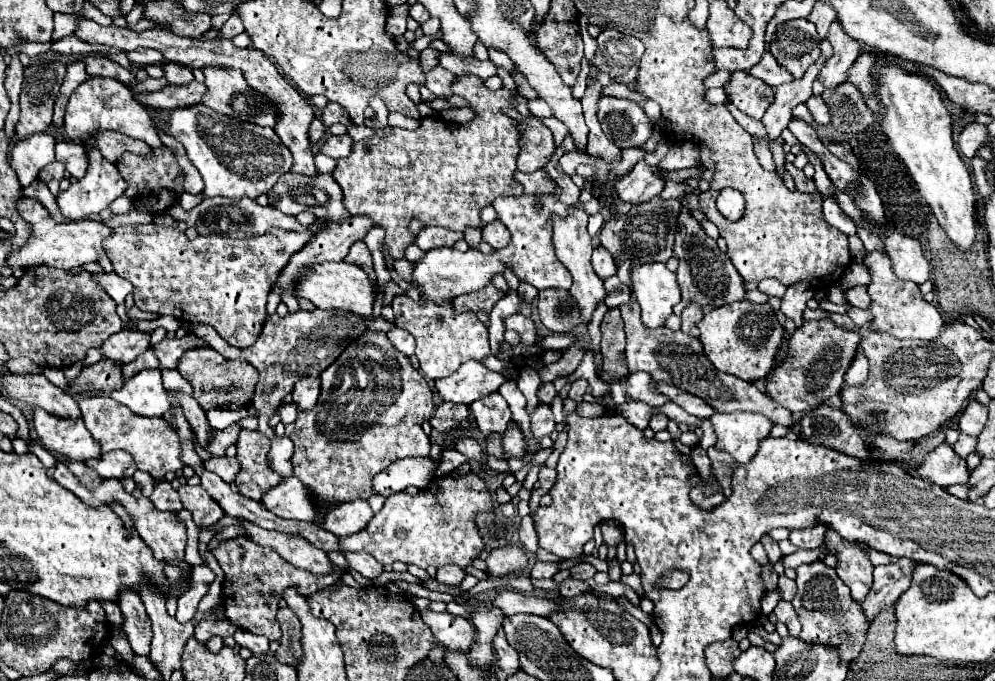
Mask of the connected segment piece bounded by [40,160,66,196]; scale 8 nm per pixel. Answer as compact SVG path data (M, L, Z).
M54 162L54 164L48 164L42 172L40 172L40 178L46 182L46 186L50 188L50 192L56 196L59 192L60 180L64 178L64 164L62 162Z

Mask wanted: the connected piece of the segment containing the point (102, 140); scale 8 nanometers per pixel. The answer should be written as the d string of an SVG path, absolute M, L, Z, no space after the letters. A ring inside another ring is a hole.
M104 130L104 132L98 132L94 136L94 140L96 140L96 146L100 148L102 156L106 160L110 160L112 164L118 164L124 152L132 152L132 154L140 154L140 156L150 156L150 152L152 152L152 148L146 142L128 138L120 132Z

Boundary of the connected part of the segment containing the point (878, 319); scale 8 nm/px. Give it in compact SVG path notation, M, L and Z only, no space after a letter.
M876 250L876 252L866 252L864 254L864 266L870 272L870 284L868 284L868 294L872 298L870 308L860 310L854 308L852 304L846 302L843 290L839 283L833 284L828 288L828 299L837 305L848 306L848 316L854 320L858 328L868 328L880 334L890 334L896 338L918 338L918 340L934 340L942 326L944 318L938 312L936 306L924 300L920 288L910 282L910 280L900 280L892 272L892 258L886 250Z

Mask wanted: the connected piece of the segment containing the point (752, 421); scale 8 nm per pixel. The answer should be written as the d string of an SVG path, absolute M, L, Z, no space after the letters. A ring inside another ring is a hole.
M714 412L710 422L718 434L716 446L730 452L736 462L750 462L758 452L758 444L774 426L770 418L758 412Z

